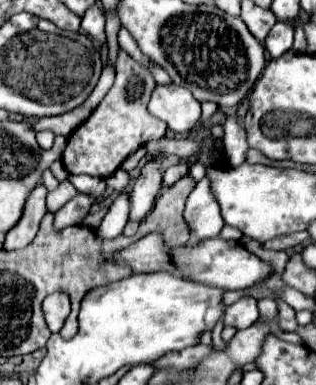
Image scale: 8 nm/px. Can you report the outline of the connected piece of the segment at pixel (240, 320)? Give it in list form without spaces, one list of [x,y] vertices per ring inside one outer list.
[[[243,297],[241,301],[227,307],[227,311],[223,315],[223,323],[227,327],[235,327],[237,331],[247,329],[257,319],[259,319],[259,311],[257,311],[257,301],[253,297]]]

